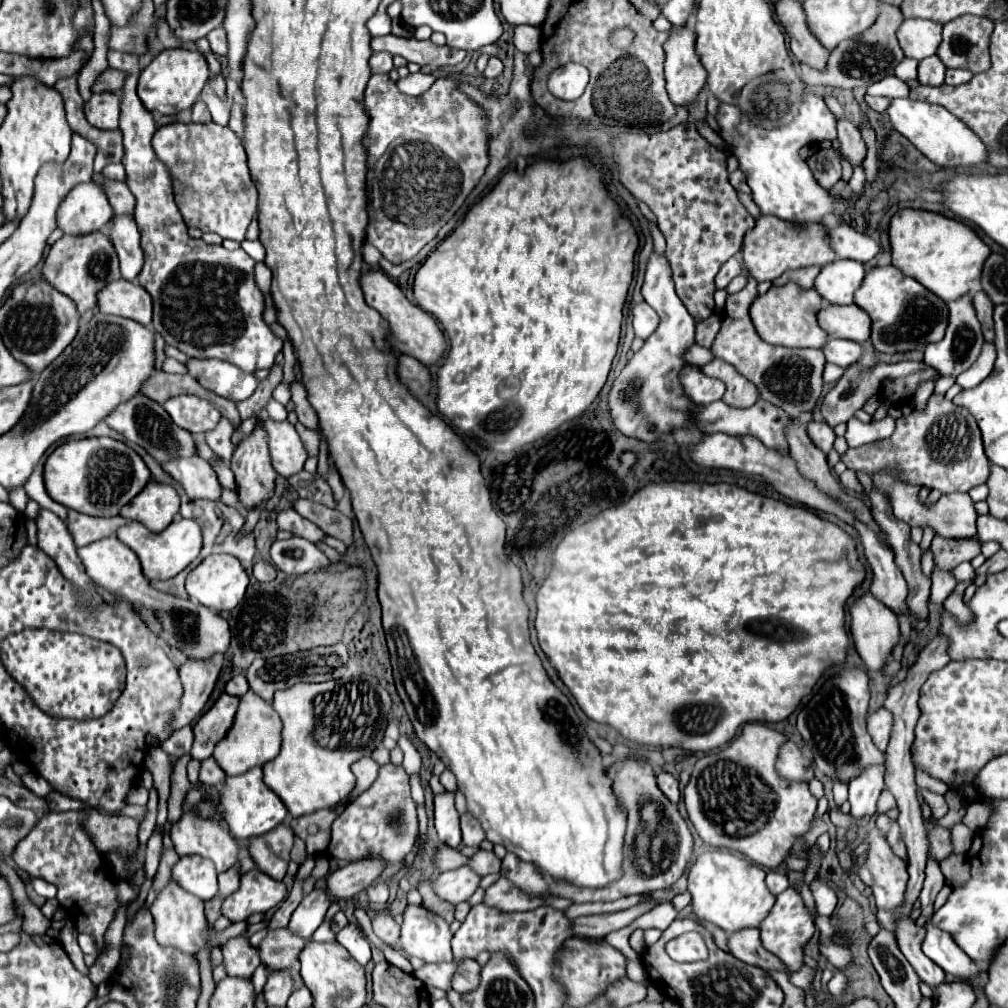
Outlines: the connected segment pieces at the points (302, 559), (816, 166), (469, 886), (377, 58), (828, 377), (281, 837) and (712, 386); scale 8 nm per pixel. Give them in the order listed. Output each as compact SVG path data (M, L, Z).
M290 537L288 541L274 541L270 555L276 569L292 575L326 569L330 565L328 557L314 543L300 537Z
M834 147L816 151L814 155L810 155L810 157L806 159L806 163L808 163L808 167L812 169L816 181L818 181L822 187L826 187L826 189L830 189L832 185L836 185L836 183L840 181L840 177L842 177L840 155L838 155L838 151L836 151Z
M464 865L464 867L452 869L452 871L440 873L434 881L434 891L444 901L458 905L458 903L470 899L470 895L478 889L480 879L482 877L476 871L472 871L468 865Z
M374 53L370 59L372 73L390 73L392 65L392 55L390 53Z
M826 363L826 365L824 365L824 373L822 373L822 379L824 379L824 383L834 383L834 381L838 381L842 371L844 371L842 367L838 367L838 365L832 365L832 363Z
M280 823L276 829L248 839L248 853L260 871L272 879L282 881L290 861L290 849L294 845L294 831L288 823Z
M684 367L682 371L682 387L698 405L706 405L722 399L724 383L712 377L706 377L698 367Z

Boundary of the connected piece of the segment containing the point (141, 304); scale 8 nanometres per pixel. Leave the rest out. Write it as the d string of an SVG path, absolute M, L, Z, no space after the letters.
M118 279L108 283L96 293L96 301L100 313L128 317L142 325L150 325L152 321L152 299L134 281Z

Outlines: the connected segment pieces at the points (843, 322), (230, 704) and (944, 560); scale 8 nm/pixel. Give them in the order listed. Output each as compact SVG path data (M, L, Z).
M828 305L816 315L828 337L844 337L856 343L870 339L870 317L858 305Z
M222 693L220 699L194 723L194 745L190 751L192 759L204 761L212 755L216 743L232 727L236 709L238 699L228 693Z
M936 535L932 539L932 553L934 563L942 569L954 569L962 561L970 561L980 553L980 541L978 537L970 539L946 539Z

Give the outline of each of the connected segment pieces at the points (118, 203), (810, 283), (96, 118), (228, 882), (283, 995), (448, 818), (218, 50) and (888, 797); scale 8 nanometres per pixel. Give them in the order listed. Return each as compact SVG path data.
M94 175L94 181L102 181L106 187L106 195L108 201L112 205L112 215L120 217L120 215L134 215L134 205L136 199L132 195L132 191L128 189L126 183L120 181L108 181L102 175Z
M812 265L812 267L808 267L808 269L794 269L794 271L788 271L788 273L784 273L784 275L780 275L776 281L772 281L774 285L786 285L786 283L796 283L796 285L800 285L802 289L810 289L810 287L814 287L814 277L818 275L818 271L820 271L820 267L818 265Z
M92 93L84 103L86 121L98 129L116 129L120 117L120 99L112 93Z
M236 863L232 869L228 869L228 871L224 871L224 873L220 875L218 895L228 897L228 895L234 893L236 889L238 889L238 863Z
M282 969L282 971L270 971L268 975L268 983L264 987L264 997L266 1003L272 1007L284 1007L286 999L292 993L292 975L290 969Z
M444 791L434 795L434 823L440 841L444 841L454 849L460 849L462 835L460 835L458 811L454 807L454 793Z
M222 27L210 31L208 41L210 41L210 49L214 55L226 55L228 53L228 39L226 39L226 31Z
M883 790L877 802L877 812L887 813L889 810L896 808L896 806L894 796L888 790Z

